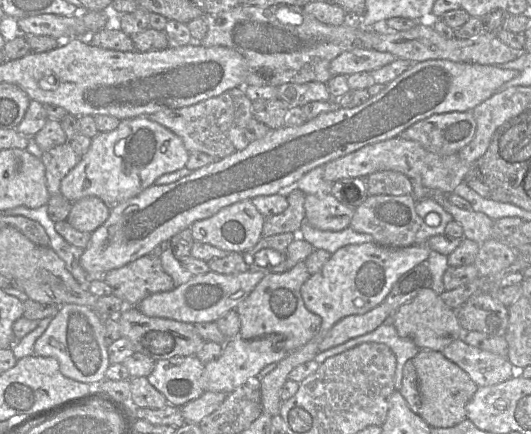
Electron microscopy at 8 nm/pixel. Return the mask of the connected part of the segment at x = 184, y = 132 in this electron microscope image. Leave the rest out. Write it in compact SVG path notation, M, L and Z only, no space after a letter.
M236 87L191 106L160 110L148 115L148 118L179 136L188 152L202 152L221 159L245 149L250 143L244 131L253 118L252 101L243 87Z

